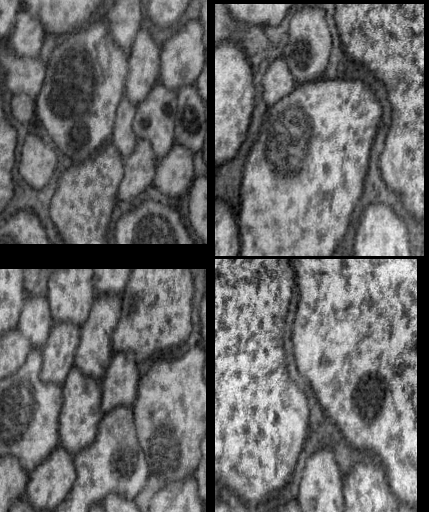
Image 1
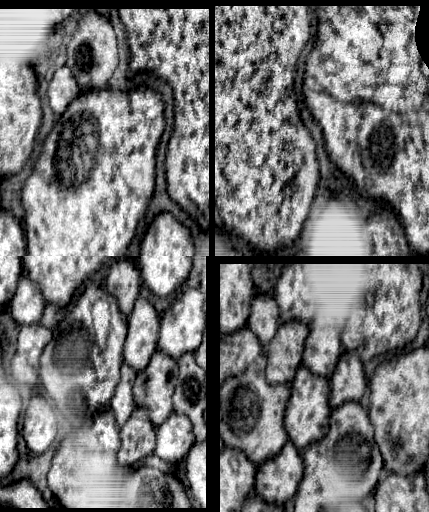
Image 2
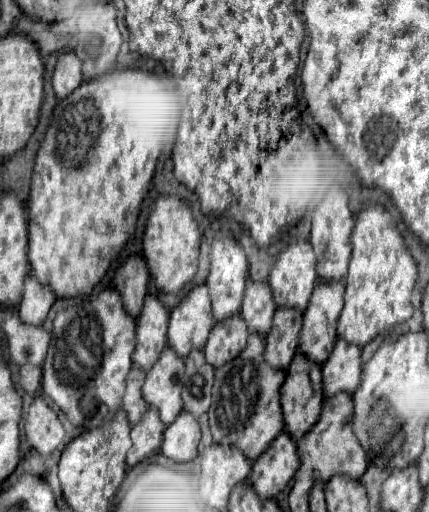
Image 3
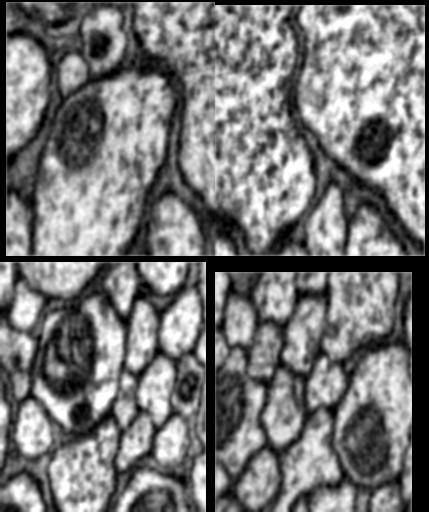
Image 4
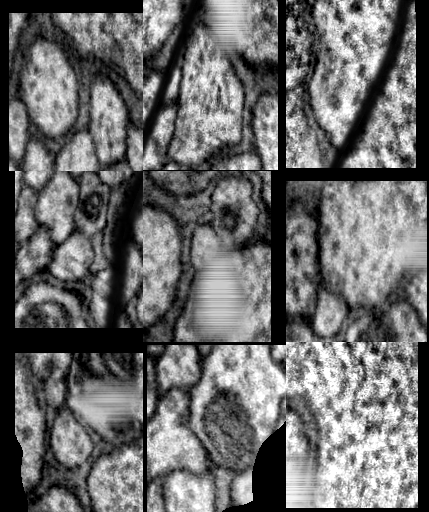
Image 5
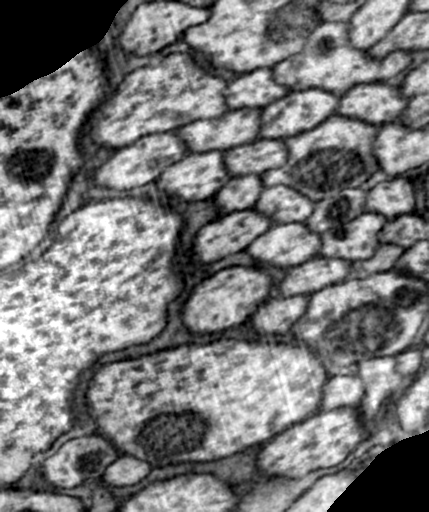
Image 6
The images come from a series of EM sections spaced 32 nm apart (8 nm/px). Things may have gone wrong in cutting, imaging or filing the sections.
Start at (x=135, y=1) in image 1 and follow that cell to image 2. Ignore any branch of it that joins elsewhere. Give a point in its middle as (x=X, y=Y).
(x=124, y=278)

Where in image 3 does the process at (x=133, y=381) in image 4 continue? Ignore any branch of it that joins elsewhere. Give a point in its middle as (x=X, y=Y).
(x=133, y=404)

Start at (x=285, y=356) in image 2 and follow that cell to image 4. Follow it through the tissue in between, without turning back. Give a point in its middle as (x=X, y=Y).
(x=264, y=360)

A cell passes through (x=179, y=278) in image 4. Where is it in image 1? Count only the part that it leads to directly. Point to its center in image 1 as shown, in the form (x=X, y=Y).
(x=382, y=243)

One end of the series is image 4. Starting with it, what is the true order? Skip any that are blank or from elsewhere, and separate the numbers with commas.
4, 5, 3, 6, 1, 2

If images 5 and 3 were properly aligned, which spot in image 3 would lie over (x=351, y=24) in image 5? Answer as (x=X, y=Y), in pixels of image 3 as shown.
(x=344, y=21)

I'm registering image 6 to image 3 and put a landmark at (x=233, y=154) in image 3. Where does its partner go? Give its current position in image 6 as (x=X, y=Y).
(x=116, y=288)

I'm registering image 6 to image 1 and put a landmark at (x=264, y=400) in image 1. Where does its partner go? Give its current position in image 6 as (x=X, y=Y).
(x=84, y=255)

